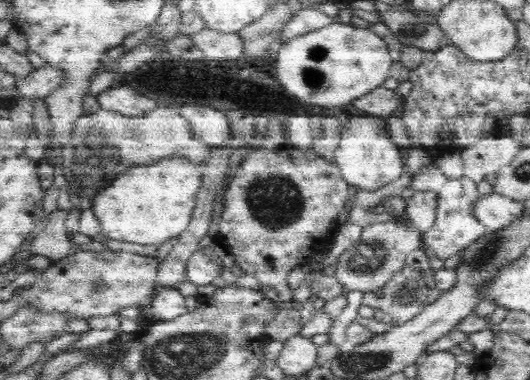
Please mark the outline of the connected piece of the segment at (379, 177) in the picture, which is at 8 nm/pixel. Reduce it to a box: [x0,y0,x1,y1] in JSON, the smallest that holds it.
[334,113,404,192]

